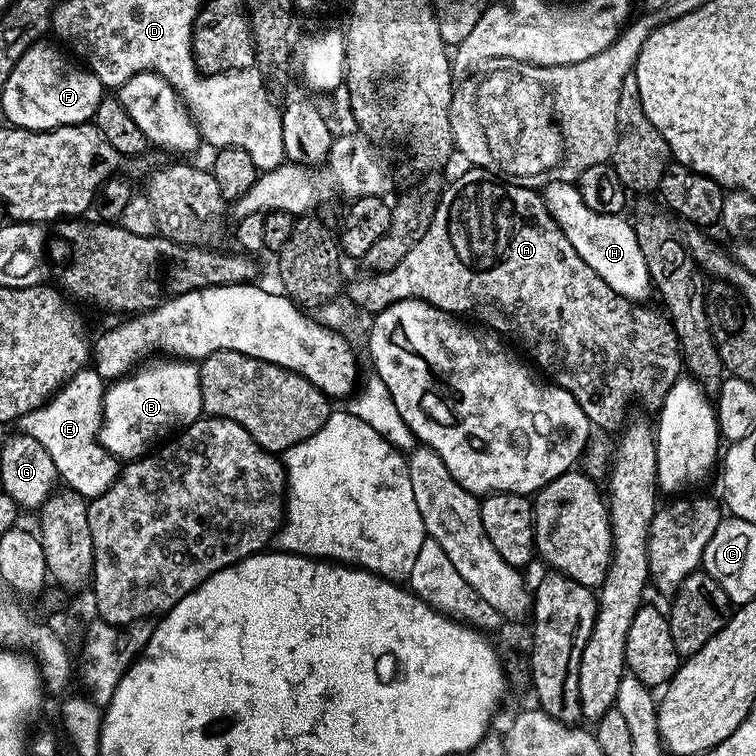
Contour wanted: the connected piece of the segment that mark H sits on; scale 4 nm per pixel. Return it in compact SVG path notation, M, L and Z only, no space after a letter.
M553 179L542 188L542 199L548 212L556 219L556 225L566 234L570 246L606 282L606 286L616 289L619 296L633 302L644 302L650 296L650 281L646 258L642 258L642 250L638 246L635 227L623 219L623 215L598 213L590 209L583 201L581 189L575 183Z

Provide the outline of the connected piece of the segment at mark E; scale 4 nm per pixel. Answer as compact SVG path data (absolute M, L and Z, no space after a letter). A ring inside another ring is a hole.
M85 366L39 408L18 420L19 426L24 427L23 435L33 436L42 444L42 450L54 458L57 477L85 498L102 494L120 475L117 457L111 456L98 439L105 391L105 381L100 379L95 367Z

